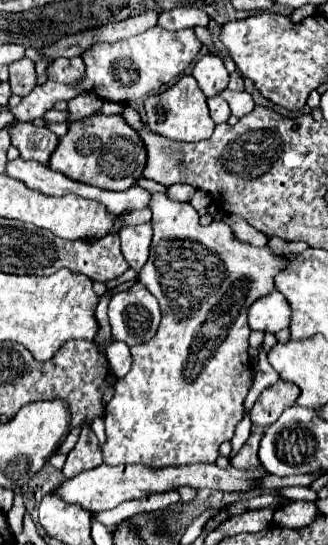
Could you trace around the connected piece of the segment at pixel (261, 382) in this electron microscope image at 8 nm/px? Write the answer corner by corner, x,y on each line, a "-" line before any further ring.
262,345
258,347
258,362
256,366
256,375
253,380
252,387
245,399
245,413
248,414
254,403
260,396
260,393
270,385
276,383
279,379
278,373
273,369
267,359
267,353

